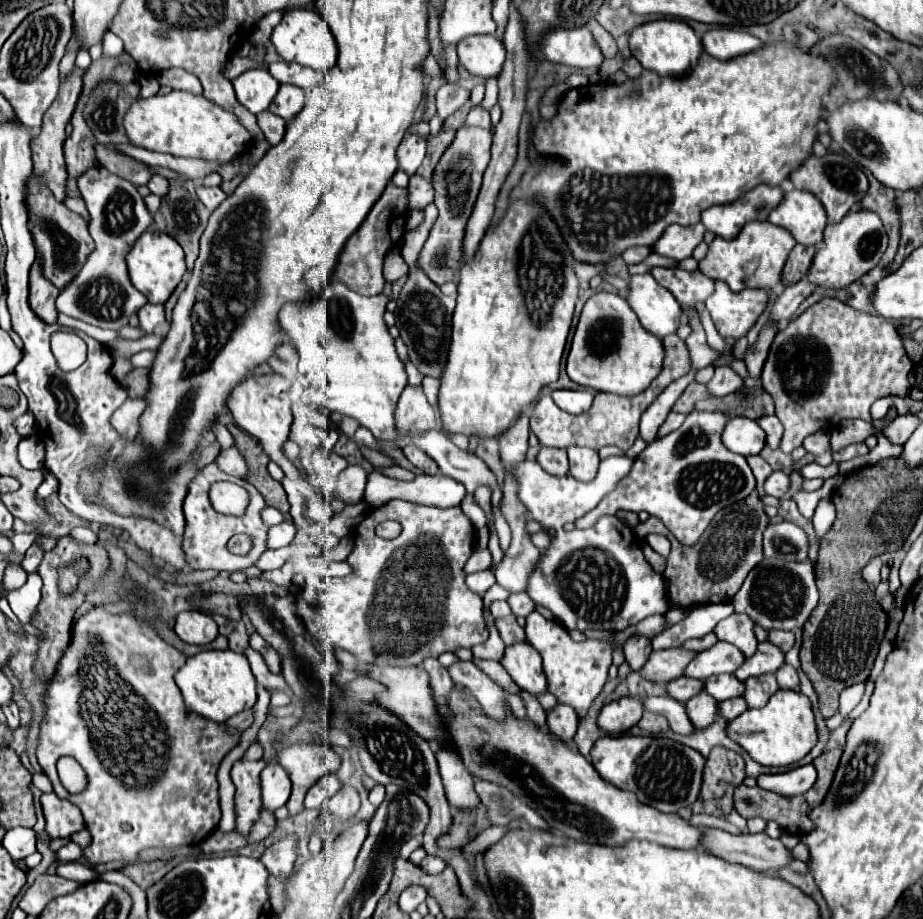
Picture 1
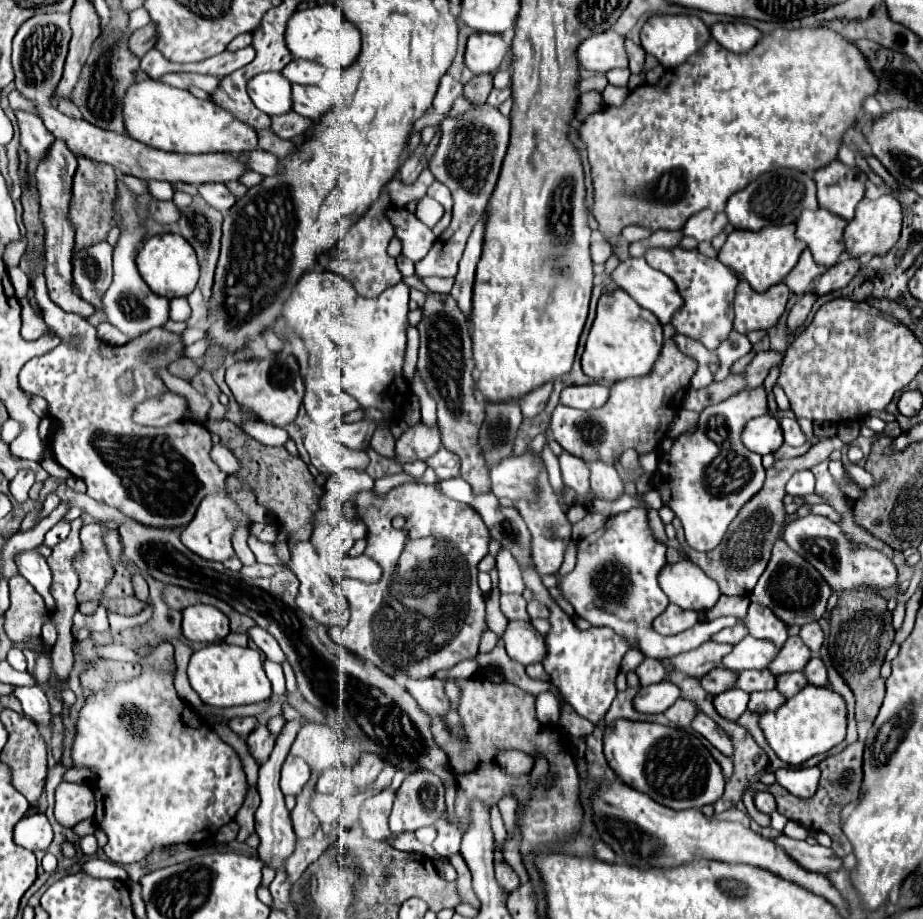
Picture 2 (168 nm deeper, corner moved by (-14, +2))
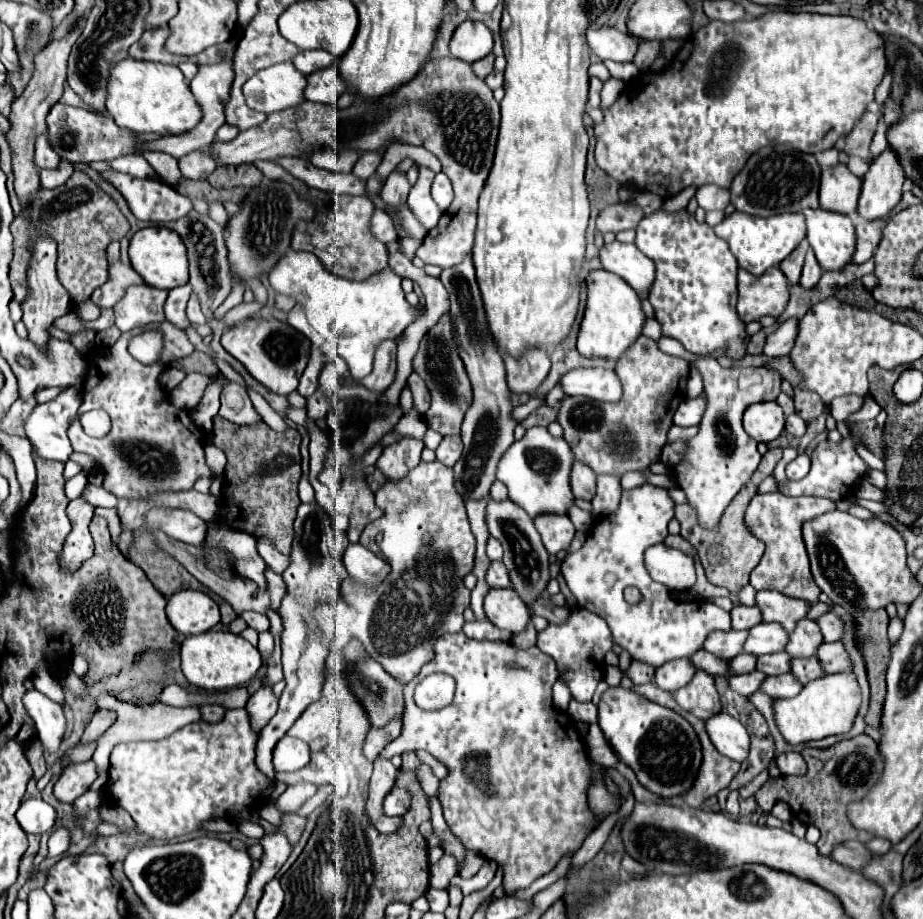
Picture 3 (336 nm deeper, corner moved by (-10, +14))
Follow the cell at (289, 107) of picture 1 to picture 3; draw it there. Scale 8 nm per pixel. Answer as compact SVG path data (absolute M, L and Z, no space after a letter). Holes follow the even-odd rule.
M333 64L323 72L315 72L307 76L305 100L319 102L319 104L337 104L345 88L347 88L347 82L343 80L337 64Z

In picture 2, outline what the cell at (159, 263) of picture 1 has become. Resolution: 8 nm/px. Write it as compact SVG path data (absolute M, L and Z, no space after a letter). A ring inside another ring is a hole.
M157 234L145 240L143 248L137 254L137 270L143 276L143 280L149 284L149 288L165 298L177 298L177 296L189 296L199 280L199 264L195 250L183 236L179 234Z

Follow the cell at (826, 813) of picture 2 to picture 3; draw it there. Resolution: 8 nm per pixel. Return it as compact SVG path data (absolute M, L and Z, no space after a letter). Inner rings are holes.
M867 734L857 736L853 740L841 740L831 748L819 750L819 748L805 748L803 752L811 752L809 770L805 776L781 776L777 780L765 782L765 786L755 794L757 804L769 812L775 802L787 802L793 816L807 824L815 826L821 832L821 840L817 842L817 848L821 854L831 854L837 844L843 844L847 840L859 840L869 842L873 836L863 830L857 830L851 826L847 818L847 806L855 800L863 800L865 794L875 786L879 776L883 774L883 756L879 754L877 742L869 738Z

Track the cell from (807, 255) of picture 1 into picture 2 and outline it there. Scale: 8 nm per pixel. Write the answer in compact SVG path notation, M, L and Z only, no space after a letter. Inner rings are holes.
M807 248L807 250L803 250L803 254L801 254L797 266L791 270L791 274L787 274L785 284L789 286L791 292L795 292L795 294L805 294L805 292L809 290L811 282L813 282L817 276L821 276L825 270L827 270L827 268L819 266L819 264L813 260L811 250Z

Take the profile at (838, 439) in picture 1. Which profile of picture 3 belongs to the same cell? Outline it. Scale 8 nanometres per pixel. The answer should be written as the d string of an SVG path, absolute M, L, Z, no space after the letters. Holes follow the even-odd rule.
M771 448L763 458L761 458L761 464L757 468L757 472L747 480L747 484L739 490L739 494L731 500L731 504L725 508L721 520L719 520L719 526L713 528L713 530L707 530L707 528L701 528L699 526L699 520L697 520L697 512L693 506L689 504L683 504L683 506L677 506L675 508L675 518L681 522L681 536L687 538L699 552L699 560L701 560L701 566L705 570L705 576L711 584L715 586L723 586L727 588L733 596L739 594L739 590L743 586L749 584L749 574L751 570L759 564L761 556L763 556L763 550L765 550L765 544L759 542L755 536L751 536L743 524L743 514L745 514L745 508L751 500L751 496L757 494L757 486L761 480L765 480L767 476L773 474L773 468L775 464L781 460L781 448Z

